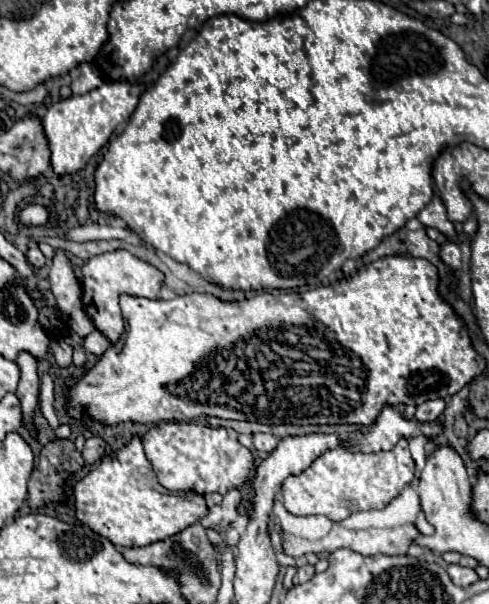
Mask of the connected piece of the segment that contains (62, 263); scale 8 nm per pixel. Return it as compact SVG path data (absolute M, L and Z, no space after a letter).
M58 251L52 259L48 283L50 283L52 293L56 293L56 299L60 301L60 311L68 319L68 325L82 337L90 335L94 331L94 323L84 311L80 283L64 251Z

